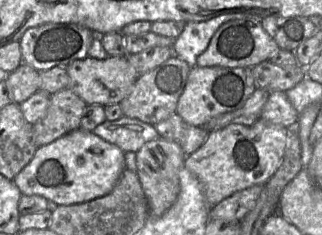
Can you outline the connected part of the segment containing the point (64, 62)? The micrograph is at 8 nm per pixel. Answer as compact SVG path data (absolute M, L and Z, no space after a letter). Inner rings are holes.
M46 23L27 29L19 40L23 63L30 65L35 70L42 72L53 67L67 67L76 60L88 57L88 49L95 37L90 29L78 24Z

